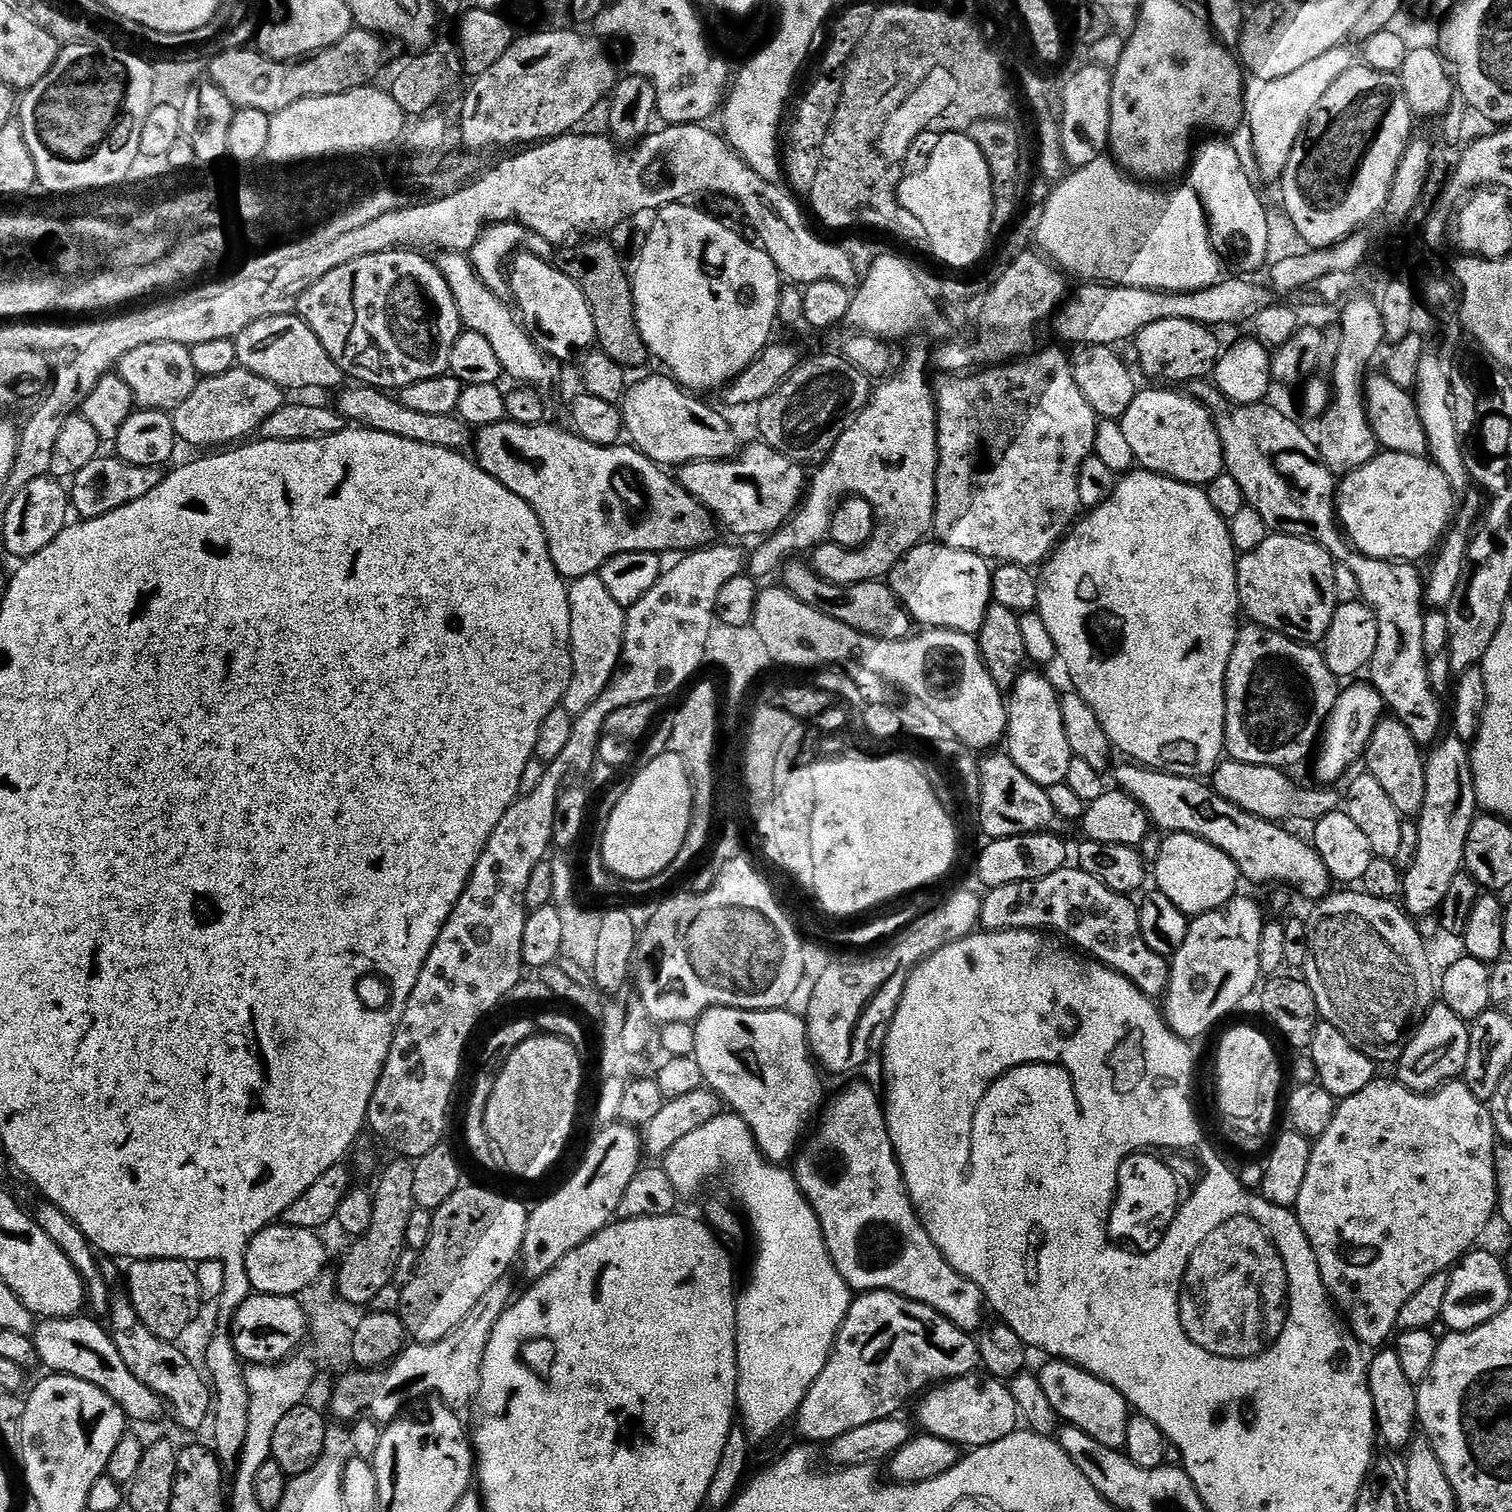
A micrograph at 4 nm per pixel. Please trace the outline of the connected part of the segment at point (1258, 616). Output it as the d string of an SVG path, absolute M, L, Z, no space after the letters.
M1269 534L1262 546L1252 552L1243 553L1236 561L1236 585L1240 595L1243 615L1251 623L1261 624L1300 644L1319 645L1328 633L1332 613L1337 605L1334 594L1334 563L1331 554L1320 544L1312 540L1303 540L1297 536Z

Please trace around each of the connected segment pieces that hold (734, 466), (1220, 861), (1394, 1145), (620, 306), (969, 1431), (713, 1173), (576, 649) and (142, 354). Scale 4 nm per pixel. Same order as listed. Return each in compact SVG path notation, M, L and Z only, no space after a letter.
M755 442L748 449L732 457L731 460L696 460L693 464L683 465L679 469L680 485L717 521L720 520L736 536L756 536L767 538L788 523L792 513L800 507L806 491L806 472L801 465L795 464L786 454L774 450L769 444Z
M1181 832L1165 835L1163 839L1160 853L1156 856L1155 887L1166 894L1166 898L1170 898L1170 902L1174 902L1174 906L1178 906L1185 916L1195 918L1204 912L1214 912L1237 895L1236 883L1241 883L1242 877L1236 863L1225 852L1218 850L1218 846Z
M1377 1078L1373 1080L1371 1084L1367 1084L1362 1090L1358 1090L1353 1096L1345 1096L1337 1103L1334 1122L1330 1122L1330 1126L1326 1126L1326 1134L1319 1136L1312 1144L1310 1166L1306 1166L1306 1179L1302 1181L1302 1191L1298 1193L1298 1198L1294 1205L1294 1211L1298 1222L1302 1226L1306 1238L1310 1242L1310 1246L1314 1250L1314 1258L1318 1262L1320 1277L1326 1286L1328 1295L1332 1297L1337 1309L1347 1317L1346 1323L1348 1327L1351 1328L1352 1333L1356 1335L1356 1341L1368 1350L1379 1349L1381 1346L1387 1345L1389 1341L1393 1339L1394 1333L1397 1331L1396 1324L1398 1322L1398 1314L1401 1313L1406 1302L1409 1302L1410 1298L1418 1293L1418 1290L1422 1289L1423 1284L1426 1283L1428 1279L1433 1278L1434 1275L1439 1272L1448 1272L1453 1266L1459 1264L1463 1256L1467 1256L1469 1252L1473 1251L1475 1244L1472 1243L1483 1234L1484 1227L1491 1222L1492 1216L1494 1220L1498 1212L1498 1205L1496 1203L1496 1150L1498 1147L1498 1137L1496 1135L1496 1127L1492 1121L1489 1105L1485 1103L1485 1101L1477 1098L1477 1096L1468 1089L1468 1085L1464 1083L1463 1079L1451 1080L1448 1084L1443 1084L1442 1087L1436 1089L1434 1092L1415 1092L1407 1088L1404 1084L1397 1082L1395 1079L1392 1080Z
M588 238L575 246L561 247L558 252L558 267L578 285L590 306L599 351L618 362L620 368L640 368L650 360L650 353L646 342L642 342L634 314L630 272L627 267L624 269L615 246L606 239L608 238Z
M987 1374L963 1376L933 1387L919 1404L920 1424L924 1427L921 1429L927 1435L946 1438L952 1444L959 1444L964 1450L1002 1442L1002 1438L1017 1431L1022 1420L1011 1387L1005 1381L995 1380Z
M716 1116L706 1122L706 1126L686 1134L686 1138L681 1138L678 1143L680 1191L677 1197L698 1195L704 1184L718 1179L721 1172L736 1195L735 1203L746 1217L750 1236L752 1232L756 1239L756 1261L752 1264L752 1277L745 1288L743 1285L739 1289L736 1297L736 1406L739 1419L744 1419L742 1427L749 1437L753 1441L768 1440L783 1424L791 1425L795 1421L796 1412L802 1406L810 1386L814 1386L818 1374L822 1374L830 1358L854 1293L842 1274L838 1274L838 1266L834 1266L830 1250L826 1250L826 1238L822 1234L818 1214L814 1214L810 1202L802 1194L795 1175L789 1169L787 1172L787 1167L773 1164L760 1153L750 1126L746 1126L741 1116Z
M599 575L583 576L568 584L568 601L570 602L570 646L572 647L572 677L562 701L563 711L569 712L569 717L583 717L584 711L594 703L600 693L606 688L612 676L620 665L623 654L624 620L626 610L610 598L606 586L602 586Z
M150 342L150 346L138 346L138 350L130 350L130 354L126 354L120 359L118 375L130 388L133 401L141 409L152 409L166 413L171 413L179 404L186 402L186 398L190 398L198 379L194 370L192 350L178 342Z

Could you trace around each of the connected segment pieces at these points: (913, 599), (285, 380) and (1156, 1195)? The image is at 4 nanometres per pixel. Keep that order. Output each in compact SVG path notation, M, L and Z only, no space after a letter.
M921 542L897 562L890 573L890 587L900 599L900 605L907 610L917 625L929 628L945 628L955 632L964 632L967 636L976 636L982 622L986 618L986 610L992 599L993 569L989 561L978 554L967 552L961 548L951 548L939 542Z
M298 314L259 319L242 330L235 342L239 367L267 381L273 381L285 391L339 389L343 385L343 372L330 358L318 336Z
M1148 1152L1132 1153L1119 1166L1116 1200L1108 1220L1109 1237L1118 1244L1130 1243L1139 1253L1152 1252L1161 1244L1182 1202L1173 1172Z

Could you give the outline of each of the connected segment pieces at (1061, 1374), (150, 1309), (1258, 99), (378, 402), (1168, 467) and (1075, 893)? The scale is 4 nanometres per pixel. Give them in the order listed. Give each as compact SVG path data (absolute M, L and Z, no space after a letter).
M1049 1359L1048 1364L1038 1368L1042 1382L1042 1391L1046 1394L1050 1406L1059 1414L1064 1424L1072 1424L1078 1430L1086 1430L1090 1438L1102 1442L1102 1446L1123 1449L1130 1419L1130 1409L1126 1398L1110 1386L1110 1382L1102 1382L1094 1374L1082 1370L1065 1360Z
M133 1260L127 1267L126 1291L146 1330L163 1340L179 1341L179 1336L195 1322L202 1305L195 1267L186 1260Z
M1294 72L1286 74L1286 78L1274 78L1273 80L1263 81L1259 85L1260 89L1256 92L1256 97L1251 97L1250 103L1246 108L1246 128L1252 131L1252 152L1256 155L1256 164L1260 167L1260 172L1266 179L1272 182L1279 181L1286 170L1286 162L1290 162L1290 150L1294 150L1294 142L1302 134L1314 106L1318 106L1318 95L1315 91L1311 92L1303 84L1301 73Z
M367 386L348 387L339 393L341 396L334 401L334 407L349 425L373 428L382 434L394 434L394 438L410 438L410 442L422 442L426 446L442 446L451 452L464 452L467 444L469 447L469 425L455 414L421 414L402 406L399 399L387 391Z
M1164 386L1148 387L1152 388L1146 389L1145 392L1144 389L1137 391L1134 402L1130 402L1130 410L1126 410L1126 414L1118 421L1120 432L1124 435L1133 458L1140 463L1137 465L1145 472L1157 472L1183 484L1208 486L1225 471L1224 447L1208 409L1192 396L1184 395L1183 391L1169 390Z
M1065 866L1054 870L1054 874L1046 874L1046 878L987 889L980 901L979 927L990 932L1025 928L1055 934L1085 957L1099 960L1134 982L1146 998L1160 1002L1168 992L1172 965L1169 957L1154 954L1141 940L1139 913L1135 899L1110 890L1110 886L1102 886L1098 878L1086 874L1079 866Z

